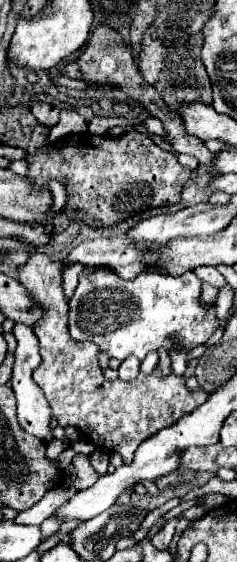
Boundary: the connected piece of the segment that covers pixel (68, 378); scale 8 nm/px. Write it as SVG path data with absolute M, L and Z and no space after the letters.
M21 240L27 250L29 250L29 262L19 270L19 282L31 292L31 296L35 298L35 302L39 302L45 308L43 318L33 326L35 336L39 338L39 354L41 354L41 364L39 368L33 372L33 380L41 386L41 390L45 392L45 398L49 400L51 408L53 408L53 416L59 420L59 426L75 426L79 428L83 434L89 436L91 442L95 442L95 446L99 448L99 440L103 448L111 448L111 452L116 451L123 456L125 464L133 462L133 457L139 442L143 442L145 438L149 438L151 434L157 434L159 430L175 424L181 416L189 414L191 410L195 410L197 406L201 406L207 400L207 392L199 390L199 392L191 392L185 386L185 378L183 376L167 376L161 378L161 374L155 370L151 376L139 374L137 380L133 382L123 382L123 380L115 380L109 382L103 376L103 370L97 366L97 356L99 356L99 348L93 342L87 344L79 344L69 336L67 330L67 300L63 296L63 286L61 286L61 262L63 256L55 256L49 258L47 254L41 252L41 248Z

